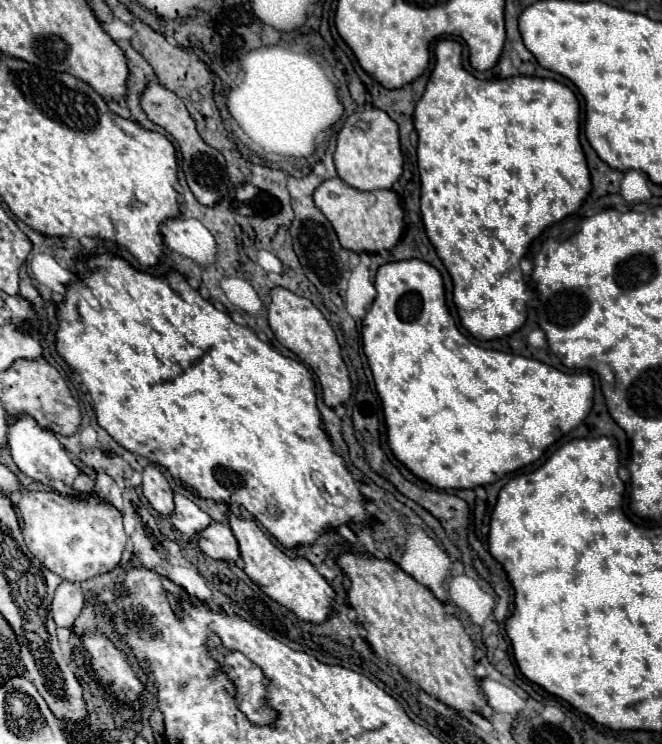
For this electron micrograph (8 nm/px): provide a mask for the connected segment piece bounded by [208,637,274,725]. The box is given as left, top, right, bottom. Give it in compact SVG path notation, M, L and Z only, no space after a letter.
M212 637L208 641L208 651L212 657L216 657L222 663L224 671L234 681L238 691L236 693L238 709L242 709L242 713L246 713L246 717L256 725L272 723L274 713L272 709L266 707L266 697L264 697L268 681L260 671L260 667L256 667L238 651L226 651L220 645L218 637Z

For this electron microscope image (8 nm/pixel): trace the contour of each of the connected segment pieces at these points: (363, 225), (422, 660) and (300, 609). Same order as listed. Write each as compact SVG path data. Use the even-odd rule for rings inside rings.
M334 177L324 181L314 191L314 205L332 223L344 249L372 255L384 249L392 249L402 235L402 205L394 191L380 189L372 193L360 193L356 189L348 189L338 177Z
M348 551L338 555L336 563L350 581L346 587L348 603L364 617L362 627L366 629L366 641L380 657L396 665L406 679L416 681L428 695L438 697L456 711L476 711L486 705L478 679L472 675L476 665L474 643L460 619L448 615L442 601L438 601L428 587L408 577L394 561L376 559L368 553Z
M228 511L226 517L240 547L244 573L252 579L252 583L256 583L268 597L272 597L280 605L292 609L302 621L312 621L312 623L326 621L326 617L332 613L330 605L334 599L334 589L316 571L316 567L304 557L288 557L284 551L280 551L270 541L270 537L256 525L254 519L238 517L232 511Z

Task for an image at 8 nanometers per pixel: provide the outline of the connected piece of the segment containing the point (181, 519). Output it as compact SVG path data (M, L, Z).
M174 493L174 513L170 515L174 527L178 531L182 531L184 535L194 537L198 531L202 531L204 527L208 527L212 523L212 519L188 497L184 497L182 493Z

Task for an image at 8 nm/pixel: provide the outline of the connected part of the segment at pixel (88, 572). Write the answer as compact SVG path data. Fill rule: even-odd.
M24 491L18 501L18 509L22 513L22 521L24 521L22 533L30 553L58 577L72 583L84 583L96 575L104 575L114 567L118 567L128 541L122 527L122 513L114 505L106 505L98 495L62 497L60 493L54 491Z

